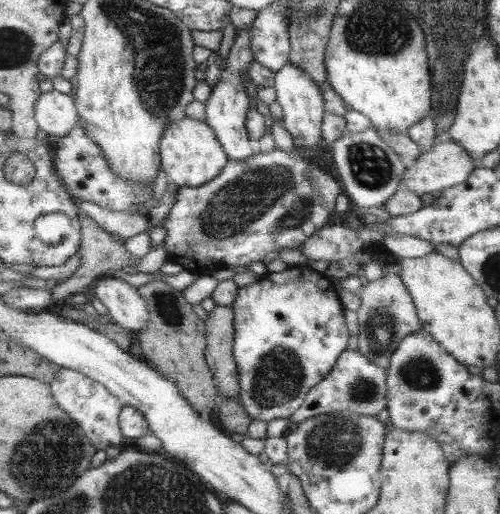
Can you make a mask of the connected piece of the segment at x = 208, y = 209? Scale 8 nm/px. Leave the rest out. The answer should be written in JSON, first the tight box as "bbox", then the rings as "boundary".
{"bbox":[162,147,345,274],"boundary":[[[293,147],[290,154],[277,148],[269,153],[255,152],[247,160],[230,160],[222,173],[206,185],[177,186],[176,201],[162,222],[167,232],[164,245],[169,260],[181,264],[188,271],[211,274],[215,268],[246,267],[251,262],[261,262],[279,248],[299,248],[329,222],[339,194],[345,194],[341,182],[335,179],[329,168],[321,166],[319,158],[306,152],[297,147]]]}

